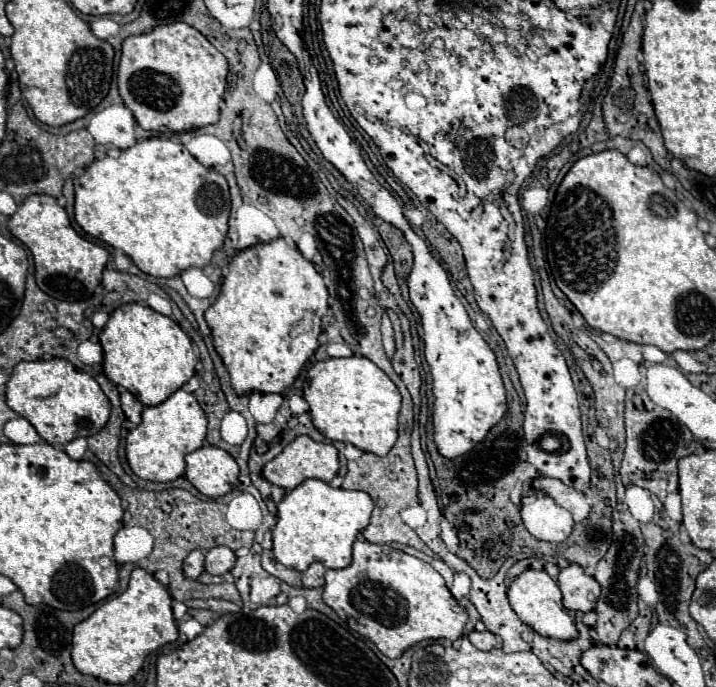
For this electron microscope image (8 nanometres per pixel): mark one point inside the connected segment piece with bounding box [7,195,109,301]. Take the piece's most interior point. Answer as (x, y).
(67, 266)

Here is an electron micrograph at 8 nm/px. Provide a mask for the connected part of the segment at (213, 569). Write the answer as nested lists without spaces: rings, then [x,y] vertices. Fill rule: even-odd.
[[[213,547],[205,553],[205,571],[211,575],[227,573],[235,563],[235,553],[229,547]]]

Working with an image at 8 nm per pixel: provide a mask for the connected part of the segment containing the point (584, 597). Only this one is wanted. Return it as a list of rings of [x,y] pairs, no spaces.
[[[569,565],[569,567],[561,569],[557,583],[563,593],[563,607],[565,609],[581,611],[581,613],[595,609],[601,587],[593,577],[585,575],[579,565]]]

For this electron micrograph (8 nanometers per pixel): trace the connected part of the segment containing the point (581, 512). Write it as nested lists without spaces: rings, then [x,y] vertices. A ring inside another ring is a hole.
[[[535,477],[533,479],[533,489],[549,495],[557,505],[567,509],[573,515],[573,521],[583,521],[589,515],[589,501],[583,493],[575,491],[573,487],[563,485],[559,479],[551,477]]]

